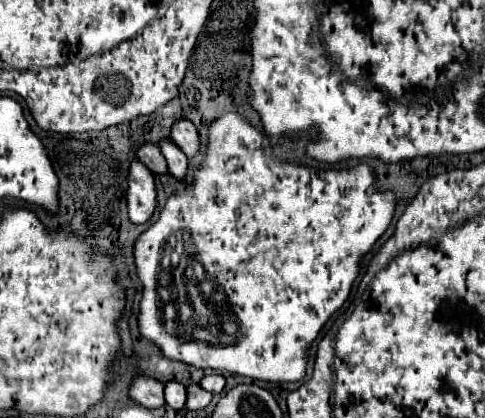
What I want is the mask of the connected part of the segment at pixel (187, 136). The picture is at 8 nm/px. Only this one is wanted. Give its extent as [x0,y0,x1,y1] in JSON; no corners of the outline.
[170,119,198,157]

